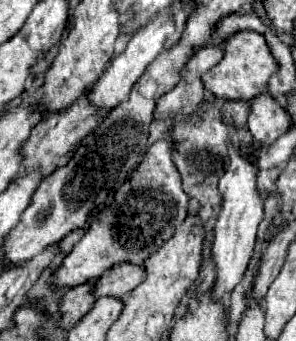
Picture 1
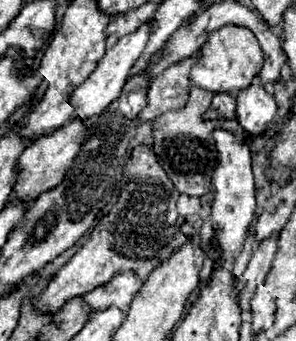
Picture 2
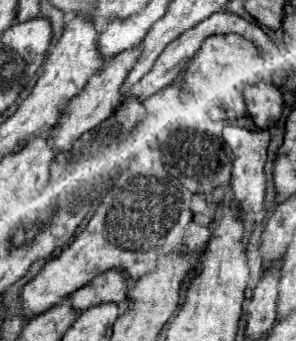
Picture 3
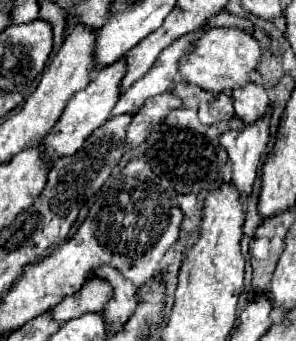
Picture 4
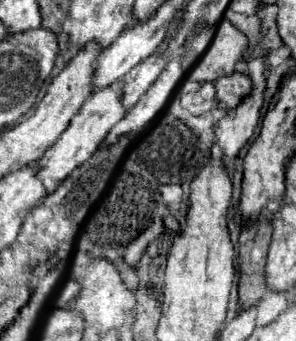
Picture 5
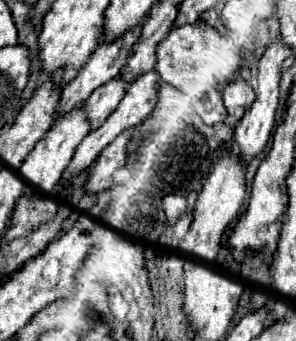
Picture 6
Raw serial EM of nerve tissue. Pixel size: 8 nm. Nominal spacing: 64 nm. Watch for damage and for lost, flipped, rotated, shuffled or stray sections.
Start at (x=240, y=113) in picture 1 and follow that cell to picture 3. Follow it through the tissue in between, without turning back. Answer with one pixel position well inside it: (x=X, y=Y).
(x=233, y=107)

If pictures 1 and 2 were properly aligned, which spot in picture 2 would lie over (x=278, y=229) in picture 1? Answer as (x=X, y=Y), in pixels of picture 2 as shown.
(x=271, y=224)

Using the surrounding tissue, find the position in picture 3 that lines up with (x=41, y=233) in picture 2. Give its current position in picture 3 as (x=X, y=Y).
(x=40, y=223)

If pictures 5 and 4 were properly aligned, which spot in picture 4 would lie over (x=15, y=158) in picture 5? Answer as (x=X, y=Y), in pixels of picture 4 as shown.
(x=7, y=153)

